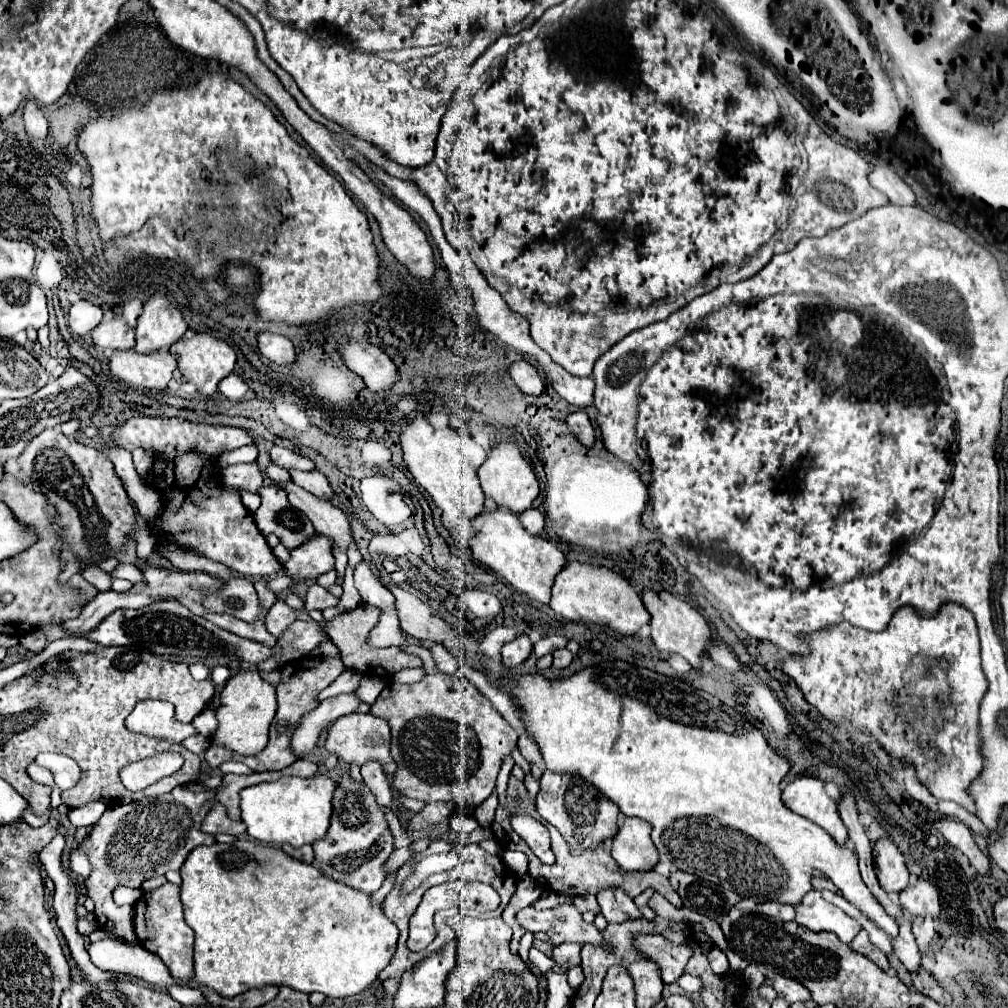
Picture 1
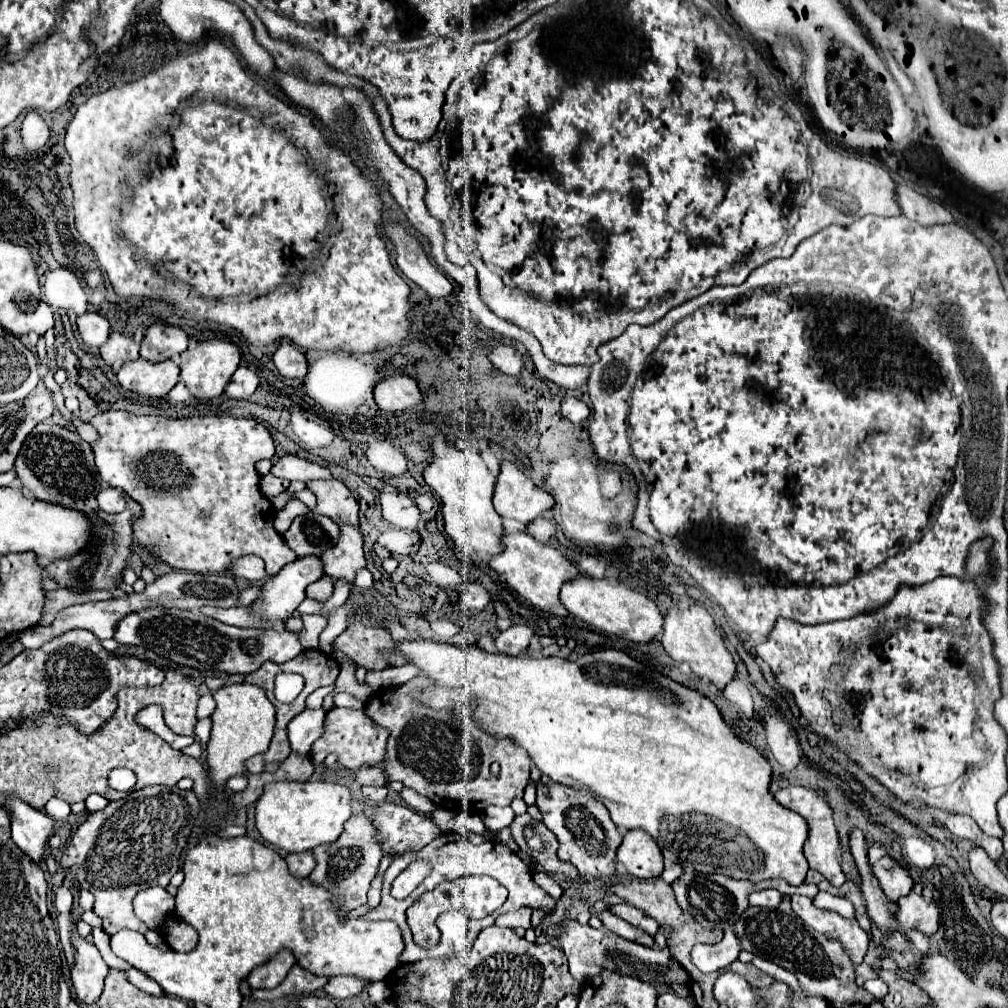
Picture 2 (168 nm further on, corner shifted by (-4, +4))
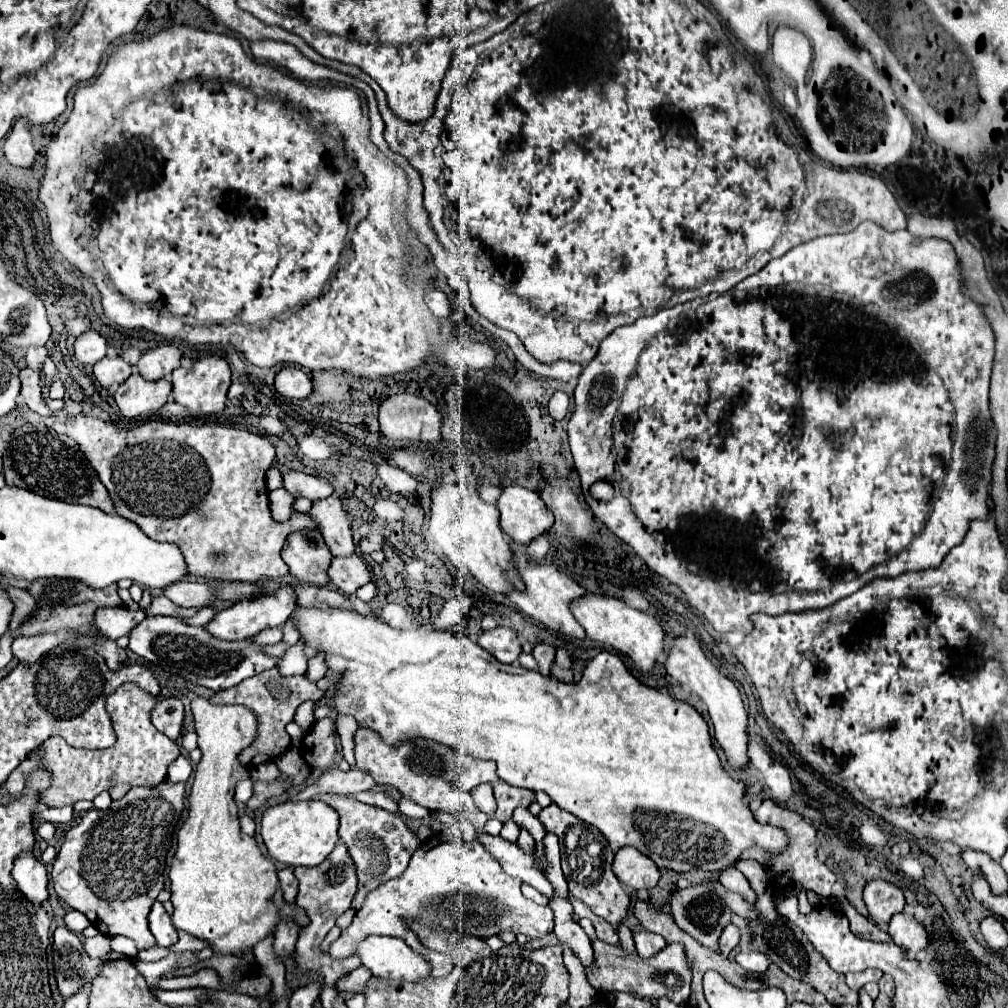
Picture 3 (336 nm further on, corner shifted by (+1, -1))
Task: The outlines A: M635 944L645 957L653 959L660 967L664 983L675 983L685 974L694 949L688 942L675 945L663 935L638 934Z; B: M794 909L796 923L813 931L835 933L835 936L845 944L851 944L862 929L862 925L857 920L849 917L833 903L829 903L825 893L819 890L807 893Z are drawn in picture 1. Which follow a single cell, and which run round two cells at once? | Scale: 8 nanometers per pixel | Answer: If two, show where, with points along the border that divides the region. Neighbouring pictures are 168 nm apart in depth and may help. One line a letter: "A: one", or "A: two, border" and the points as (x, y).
A: one
B: one

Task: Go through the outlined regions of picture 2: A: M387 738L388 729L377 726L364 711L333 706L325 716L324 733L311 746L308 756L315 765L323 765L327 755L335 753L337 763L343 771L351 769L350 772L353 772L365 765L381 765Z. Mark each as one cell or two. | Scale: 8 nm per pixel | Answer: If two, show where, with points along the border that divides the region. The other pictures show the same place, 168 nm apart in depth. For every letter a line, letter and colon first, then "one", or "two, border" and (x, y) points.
A: one

